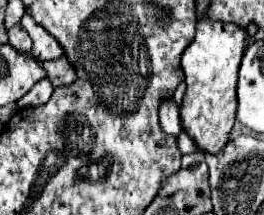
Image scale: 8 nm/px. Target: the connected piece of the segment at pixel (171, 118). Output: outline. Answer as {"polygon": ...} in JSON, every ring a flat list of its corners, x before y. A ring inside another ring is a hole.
{"polygon":[[173,99,161,103,161,109,159,109,159,117,161,117,161,127,165,133,169,135,179,135,183,133,183,127,181,127,181,117,179,117,179,107]]}

